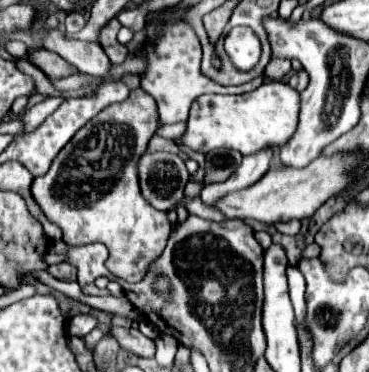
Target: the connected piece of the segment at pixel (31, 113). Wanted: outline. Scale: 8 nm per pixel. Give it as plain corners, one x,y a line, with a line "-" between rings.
47,97
47,99
35,103
33,107
29,107
29,109
21,115
21,121
23,121
23,133
35,131
35,129
45,121
45,117
49,117
61,103
63,103
61,97

